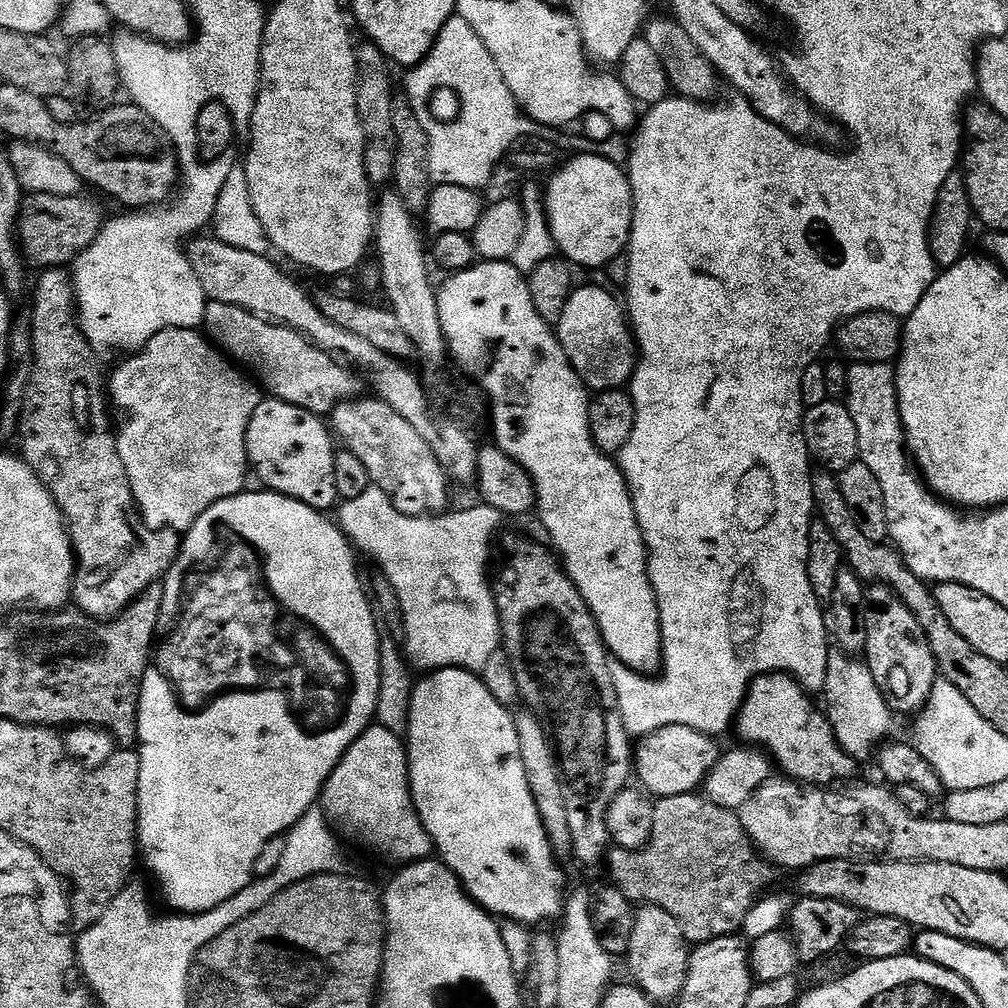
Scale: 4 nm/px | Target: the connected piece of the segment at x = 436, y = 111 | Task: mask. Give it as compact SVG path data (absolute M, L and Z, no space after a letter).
M453 15L442 26L436 45L421 64L407 73L406 95L430 142L430 174L433 185L449 184L484 190L496 167L524 136L526 117L510 94L502 70L490 58L490 50L474 34L470 22Z

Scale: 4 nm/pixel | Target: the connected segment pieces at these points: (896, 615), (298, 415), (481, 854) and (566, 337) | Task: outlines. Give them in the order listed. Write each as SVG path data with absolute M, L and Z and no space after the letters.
M872 586L867 589L867 593L868 606L864 610L866 614L866 646L863 655L866 657L866 663L872 672L874 682L879 686L880 693L884 695L884 700L888 703L889 708L893 713L900 715L901 712L902 715L911 717L928 705L932 687L938 682L936 659L930 650L930 642L926 638L922 626L918 626L918 618L914 618L914 614L910 614L910 610L898 599L892 589Z
M261 399L246 430L246 450L250 468L258 472L265 489L289 496L318 512L327 513L338 504L338 486L334 486L334 436L329 425L312 412L285 400Z
M438 668L429 671L425 676L428 676L425 680L417 679L412 686L406 747L412 801L416 807L418 818L422 818L422 826L426 826L426 830L430 834L433 849L438 853L442 863L460 879L464 891L493 917L505 916L503 918L505 921L525 926L540 924L543 920L559 921L563 917L565 907L564 874L560 870L561 861L553 852L546 830L542 826L538 806L534 806L534 794L530 794L530 785L526 782L526 774L522 767L522 754L518 747L515 715L506 706L502 706L502 702L494 702L494 694L490 694L490 690L486 690L484 681L480 679L477 673L468 672L464 668Z
M577 287L562 310L562 318L554 326L566 358L572 369L593 393L607 392L610 388L623 389L636 370L638 349L626 323L626 312L604 288Z

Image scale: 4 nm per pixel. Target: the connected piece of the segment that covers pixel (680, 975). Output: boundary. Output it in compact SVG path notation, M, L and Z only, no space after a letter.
M641 904L636 908L626 963L632 971L631 983L642 989L653 1005L675 1005L679 1001L686 986L689 955L690 941L684 936L680 923L670 914L666 914L666 910L653 904Z

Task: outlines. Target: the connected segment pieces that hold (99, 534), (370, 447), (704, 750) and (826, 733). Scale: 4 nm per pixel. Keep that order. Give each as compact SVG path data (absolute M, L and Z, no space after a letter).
M45 268L39 275L37 280L35 277L31 289L32 358L24 412L20 415L19 451L22 459L48 487L48 493L56 499L68 534L72 537L72 551L76 554L76 578L72 586L75 607L92 617L93 621L103 622L125 612L146 589L163 581L180 553L182 536L170 528L149 526L133 501L132 487L126 478L122 458L118 458L114 424L112 428L108 421L106 384L103 379L100 381L94 349L80 328L71 271Z
M357 398L339 404L330 413L330 428L345 449L353 452L366 466L373 485L382 489L386 498L402 514L430 516L440 514L449 507L448 484L450 477L444 471L434 450L385 400Z
M666 726L648 736L639 737L634 748L634 776L640 779L643 791L653 797L681 796L696 792L720 759L717 741L690 726Z
M769 672L766 676L758 676L748 687L748 695L744 697L744 704L740 707L740 715L734 721L734 732L741 736L743 743L755 746L768 753L774 761L775 767L780 768L789 780L799 780L801 784L815 784L817 786L832 786L837 782L848 782L858 768L858 762L853 756L847 756L842 746L836 741L832 723L828 721L823 711L816 709L809 693L793 676L787 672Z

